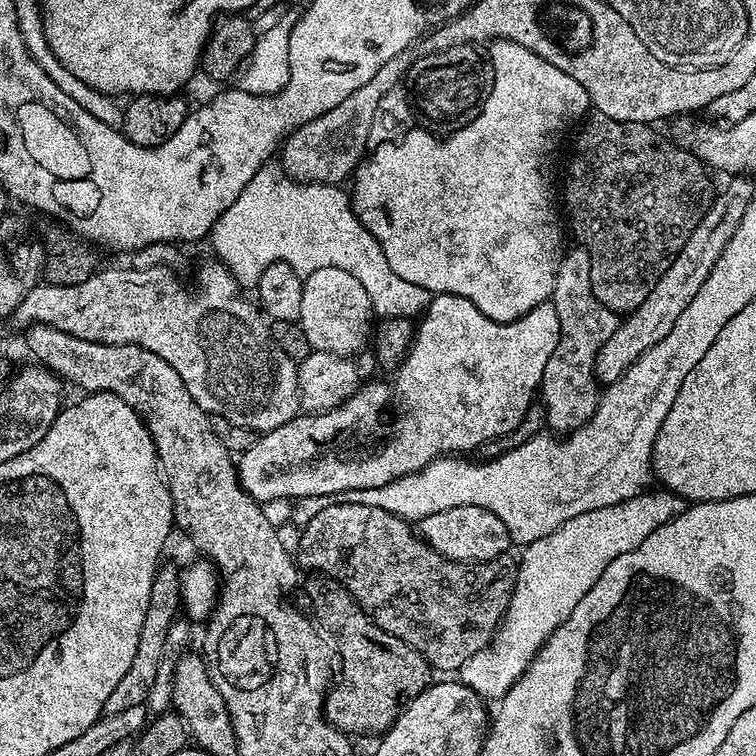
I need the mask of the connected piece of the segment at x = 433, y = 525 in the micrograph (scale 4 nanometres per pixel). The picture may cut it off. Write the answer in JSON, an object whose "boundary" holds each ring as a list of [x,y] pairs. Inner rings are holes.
{"boundary":[[[450,506],[450,510],[438,510],[438,514],[418,521],[418,535],[447,560],[461,560],[463,564],[497,560],[513,547],[502,518],[490,514],[490,510],[482,510],[482,506]]]}

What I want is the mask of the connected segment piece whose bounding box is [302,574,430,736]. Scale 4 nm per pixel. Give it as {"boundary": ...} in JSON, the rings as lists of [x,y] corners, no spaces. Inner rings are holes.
{"boundary":[[[323,574],[307,578],[305,584],[303,581],[302,592],[304,588],[312,603],[311,615],[325,633],[336,636],[336,652],[340,655],[338,675],[324,698],[324,716],[345,734],[361,732],[368,736],[371,732],[387,732],[404,711],[404,705],[428,687],[430,665],[418,650],[394,638],[394,634],[383,632],[337,580]]]}

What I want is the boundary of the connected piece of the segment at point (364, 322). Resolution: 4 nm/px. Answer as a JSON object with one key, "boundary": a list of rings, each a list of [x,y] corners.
{"boundary":[[[323,268],[314,270],[310,275],[303,277],[302,310],[298,321],[300,328],[306,334],[306,342],[317,352],[329,352],[339,356],[355,357],[368,344],[368,335],[372,332],[374,313],[370,297],[354,274],[346,274],[346,270],[337,268]]]}

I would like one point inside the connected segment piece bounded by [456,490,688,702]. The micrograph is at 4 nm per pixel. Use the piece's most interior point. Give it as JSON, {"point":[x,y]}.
{"point":[554,573]}

